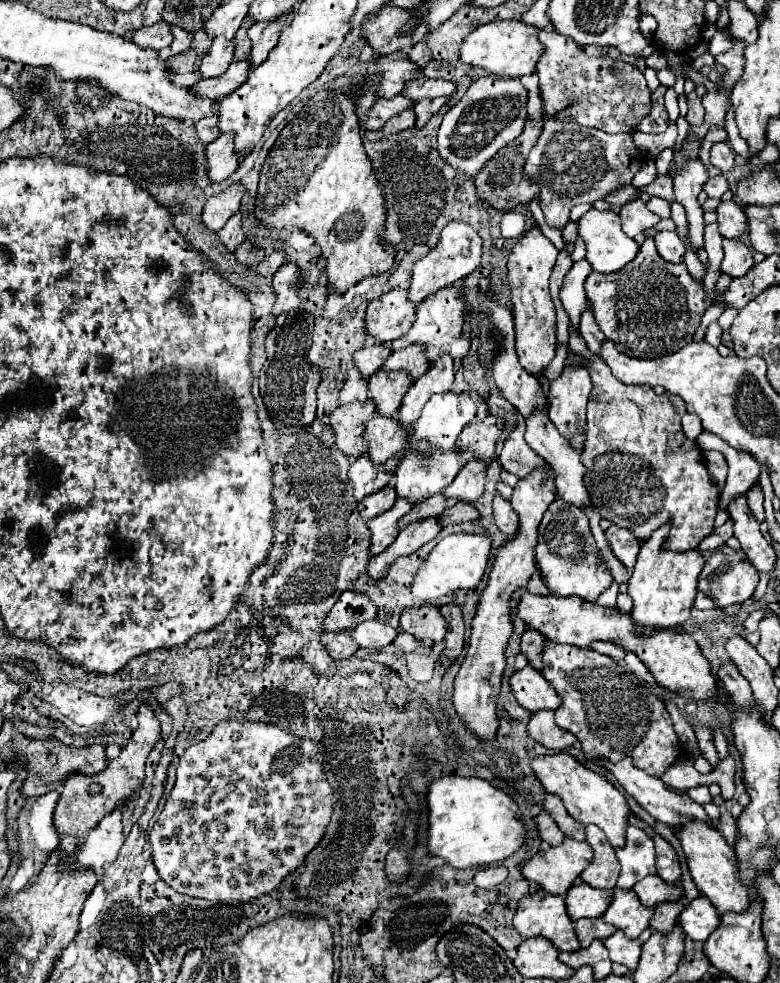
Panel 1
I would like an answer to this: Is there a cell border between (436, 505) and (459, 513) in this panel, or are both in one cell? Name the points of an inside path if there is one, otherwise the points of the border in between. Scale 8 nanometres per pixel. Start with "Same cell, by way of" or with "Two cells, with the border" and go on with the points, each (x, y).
Two cells, with the border (437, 518), (440, 517), (448, 508), (451, 508), (452, 506), (454, 506), (454, 504), (457, 503)

